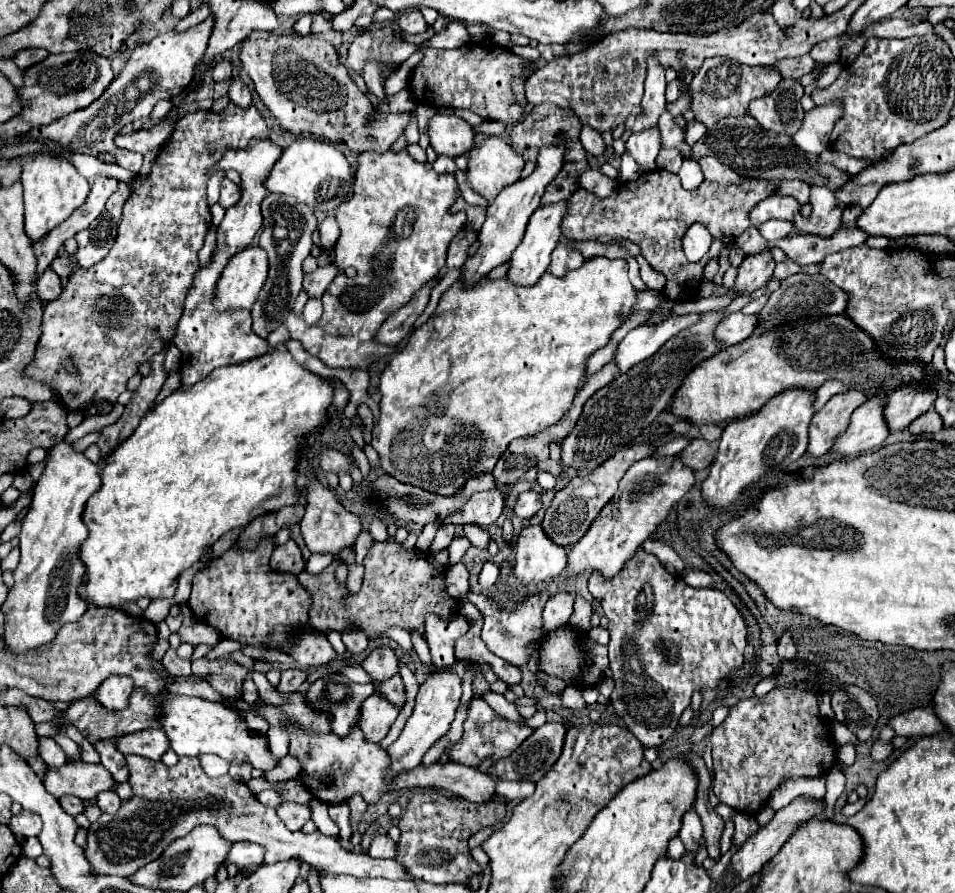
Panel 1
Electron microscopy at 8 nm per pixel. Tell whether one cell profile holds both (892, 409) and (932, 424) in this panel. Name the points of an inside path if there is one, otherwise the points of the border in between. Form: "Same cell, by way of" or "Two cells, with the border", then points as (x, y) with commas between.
Two cells, with the border (908, 429), (911, 422), (914, 422), (921, 414), (934, 407)

